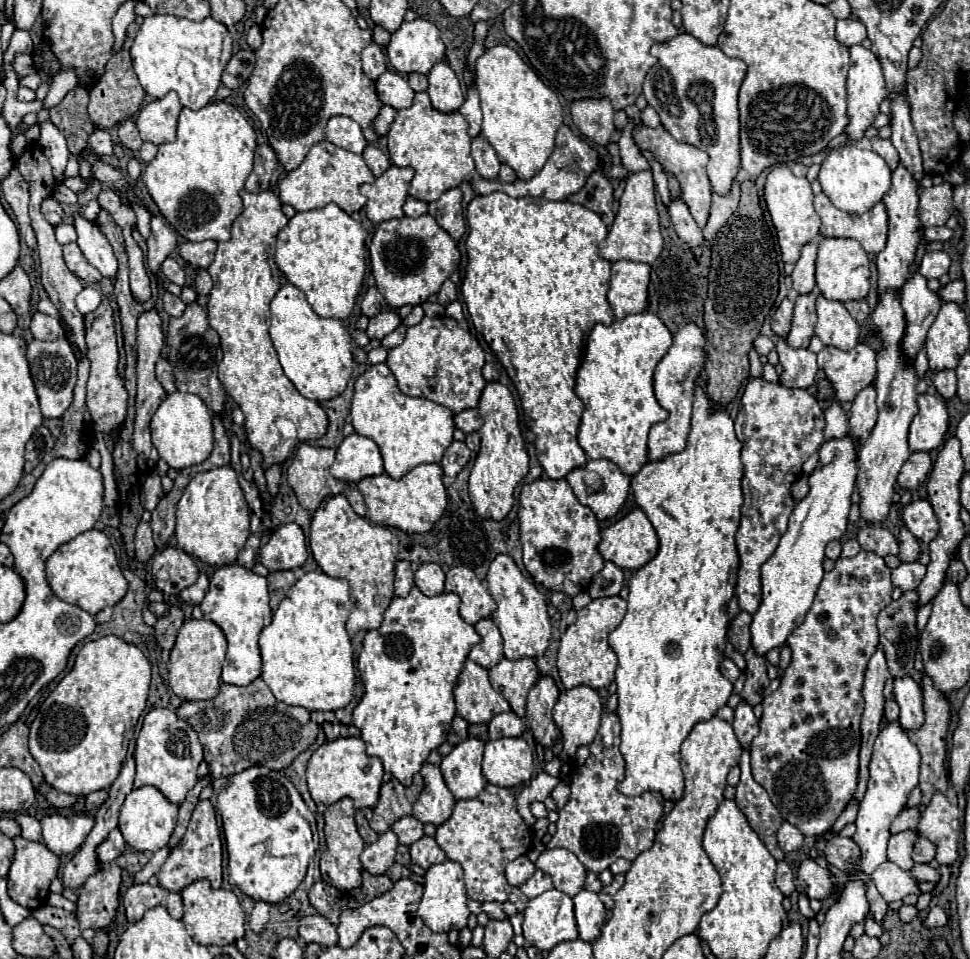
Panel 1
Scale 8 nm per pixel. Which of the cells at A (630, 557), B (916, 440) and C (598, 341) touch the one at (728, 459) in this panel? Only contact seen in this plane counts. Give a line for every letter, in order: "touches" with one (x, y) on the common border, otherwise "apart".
A: touches (656, 536)
B: apart
C: touches (640, 469)

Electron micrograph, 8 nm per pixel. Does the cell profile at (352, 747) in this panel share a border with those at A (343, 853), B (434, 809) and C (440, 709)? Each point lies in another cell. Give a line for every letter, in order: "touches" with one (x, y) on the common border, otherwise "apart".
A: touches (343, 798)
B: apart
C: touches (370, 755)

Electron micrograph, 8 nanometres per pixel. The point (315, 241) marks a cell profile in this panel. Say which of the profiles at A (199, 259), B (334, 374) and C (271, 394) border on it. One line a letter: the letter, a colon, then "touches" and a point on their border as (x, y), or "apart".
A: apart
B: touches (310, 304)
C: touches (275, 247)

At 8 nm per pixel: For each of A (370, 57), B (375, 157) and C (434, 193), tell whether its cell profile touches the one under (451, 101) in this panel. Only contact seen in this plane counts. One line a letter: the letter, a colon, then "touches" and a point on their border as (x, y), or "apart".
A: apart
B: apart
C: touches (436, 108)

